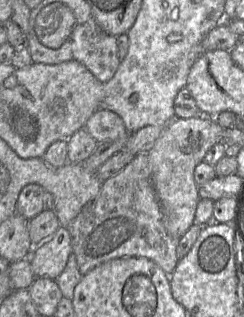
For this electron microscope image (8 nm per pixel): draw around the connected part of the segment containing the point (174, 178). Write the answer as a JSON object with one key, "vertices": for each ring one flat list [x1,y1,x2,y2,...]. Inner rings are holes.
{"vertices":[[198,115,193,118,175,118,165,126,165,129,156,140,153,148,148,151,151,167,151,182,156,192,164,218,164,226,167,232,175,237,181,238,194,224,196,207,199,202,198,186,194,180,194,169,203,161,207,151,216,143,222,141,224,128,216,121,215,117]]}

